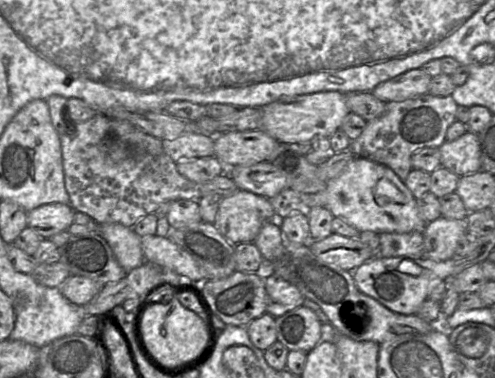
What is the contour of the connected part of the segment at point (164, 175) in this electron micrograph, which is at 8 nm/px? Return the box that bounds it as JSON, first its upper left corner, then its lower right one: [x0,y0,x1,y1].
[60,112,239,227]

